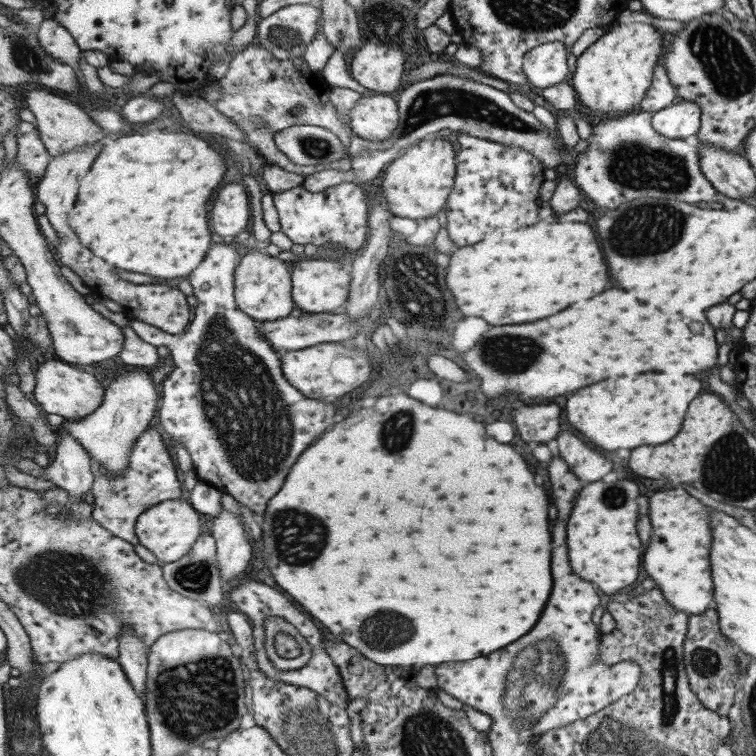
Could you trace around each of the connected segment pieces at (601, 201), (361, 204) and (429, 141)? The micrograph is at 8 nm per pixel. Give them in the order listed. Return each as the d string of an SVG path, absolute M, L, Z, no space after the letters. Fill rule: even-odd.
M638 109L618 118L603 119L594 125L593 135L588 139L586 151L576 155L574 170L574 181L589 201L605 211L617 210L623 207L625 202L632 202L639 198L666 198L666 200L677 200L691 205L699 202L717 202L725 206L725 210L735 210L739 206L739 200L719 193L702 172L702 156L697 143L692 140L667 138L655 130L653 116L652 112Z
M343 182L323 192L311 192L305 185L296 186L274 193L274 202L279 211L282 232L295 244L332 245L343 252L358 254L368 242L371 203L367 202L365 190L353 182Z
M428 137L407 150L397 160L393 160L384 171L382 183L379 185L382 186L381 194L385 195L385 202L388 202L389 209L396 216L415 220L433 218L441 210L445 210L448 204L451 190L455 186L455 178L458 176L458 154L455 154L453 144L446 138Z

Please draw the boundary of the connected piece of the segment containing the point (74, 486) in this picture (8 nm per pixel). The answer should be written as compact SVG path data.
M69 432L61 436L53 463L45 467L46 480L67 490L75 500L85 500L95 484L93 458Z

